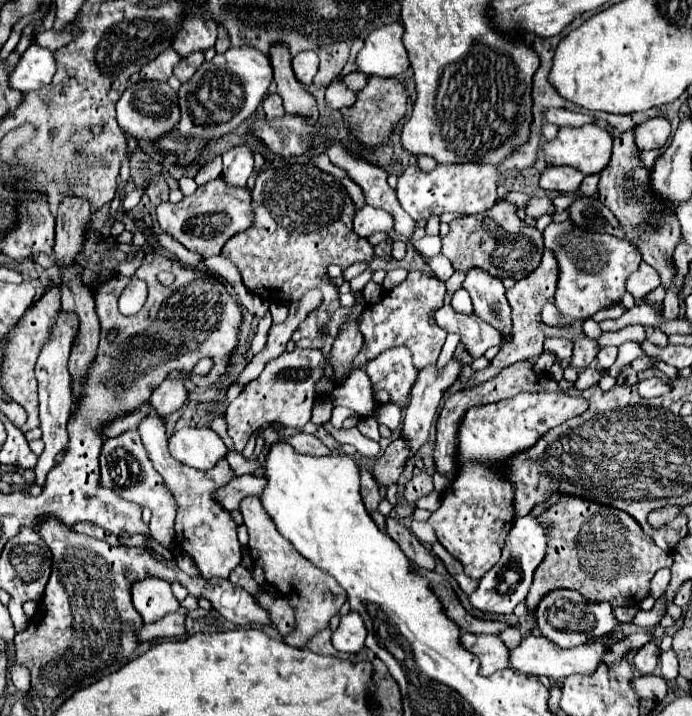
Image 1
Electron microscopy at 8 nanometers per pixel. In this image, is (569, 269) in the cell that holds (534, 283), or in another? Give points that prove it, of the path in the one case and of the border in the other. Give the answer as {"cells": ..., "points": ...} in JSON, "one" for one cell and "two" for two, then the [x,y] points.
{"cells":"two","points":[[545,249],[551,249],[554,252],[554,255],[557,259],[557,264],[559,264],[559,273],[557,278],[557,289],[555,299]]}

